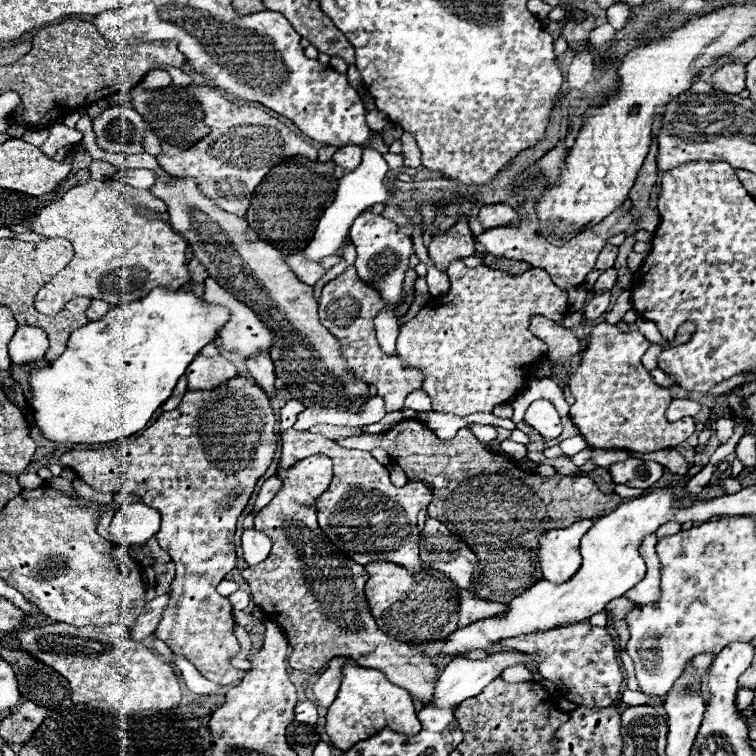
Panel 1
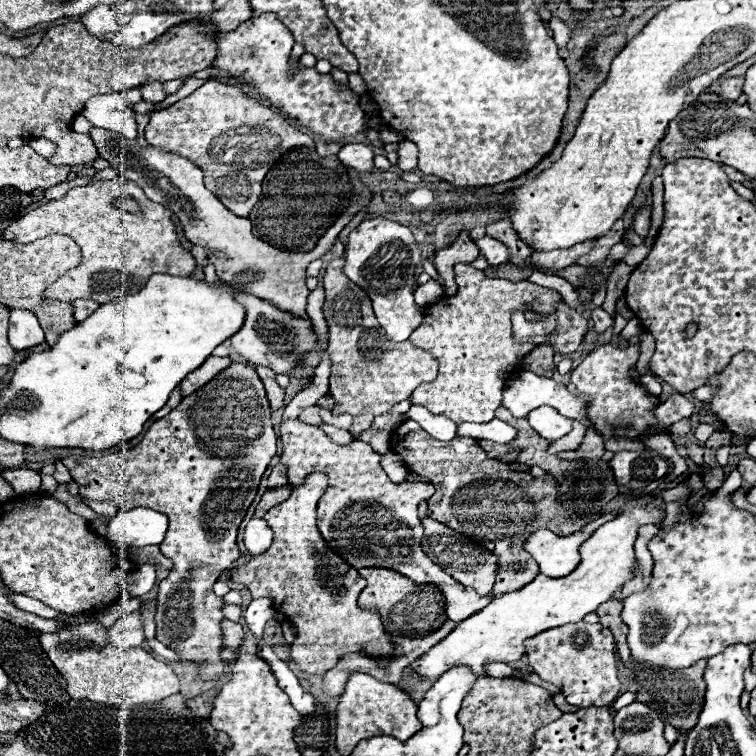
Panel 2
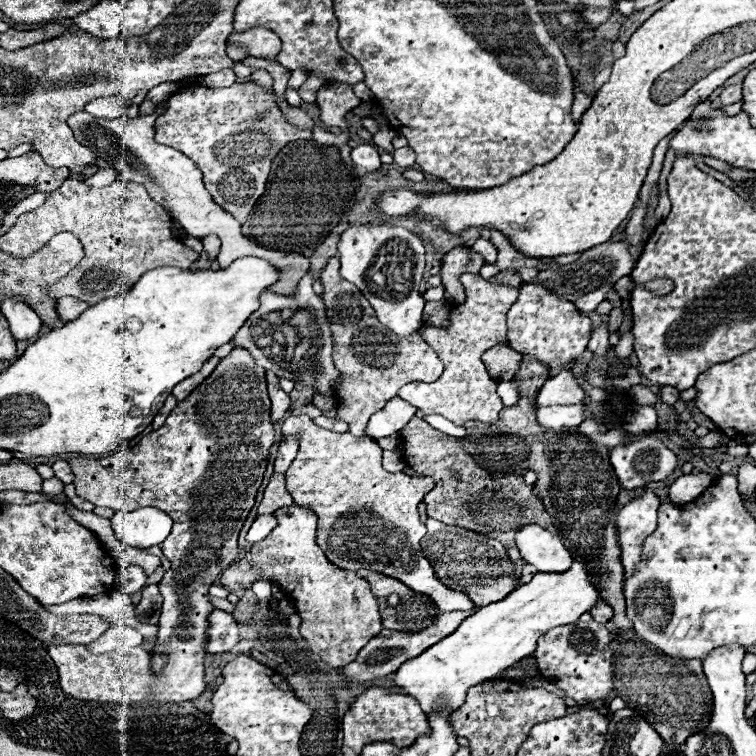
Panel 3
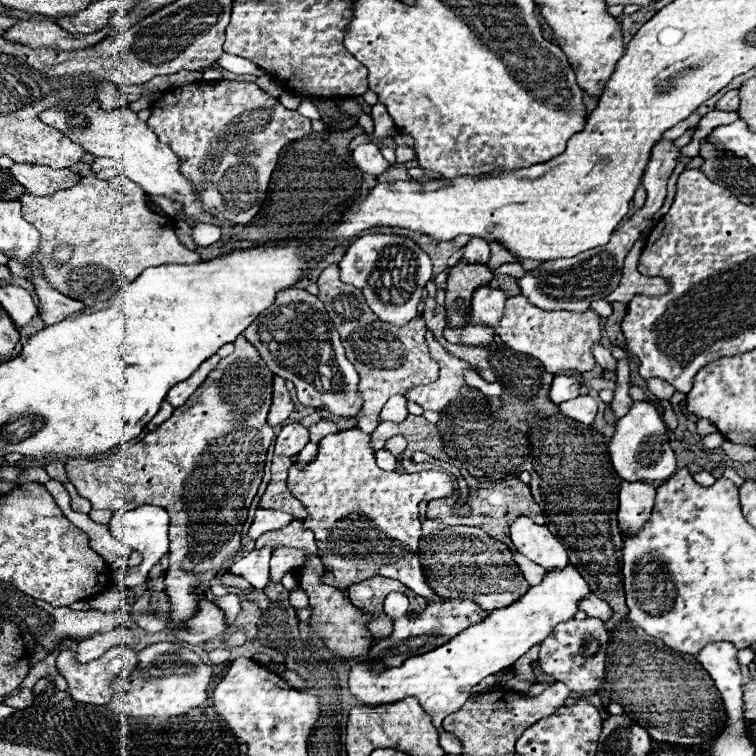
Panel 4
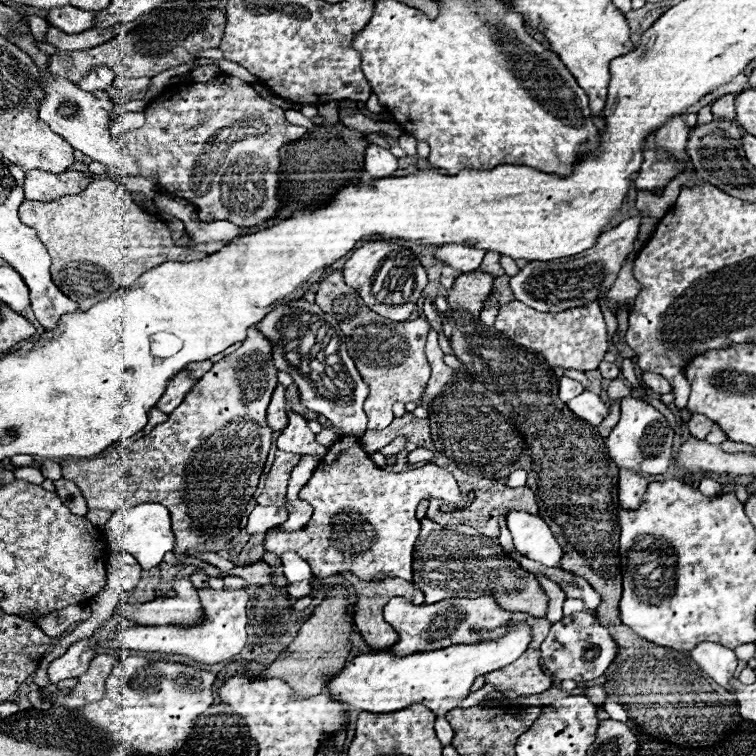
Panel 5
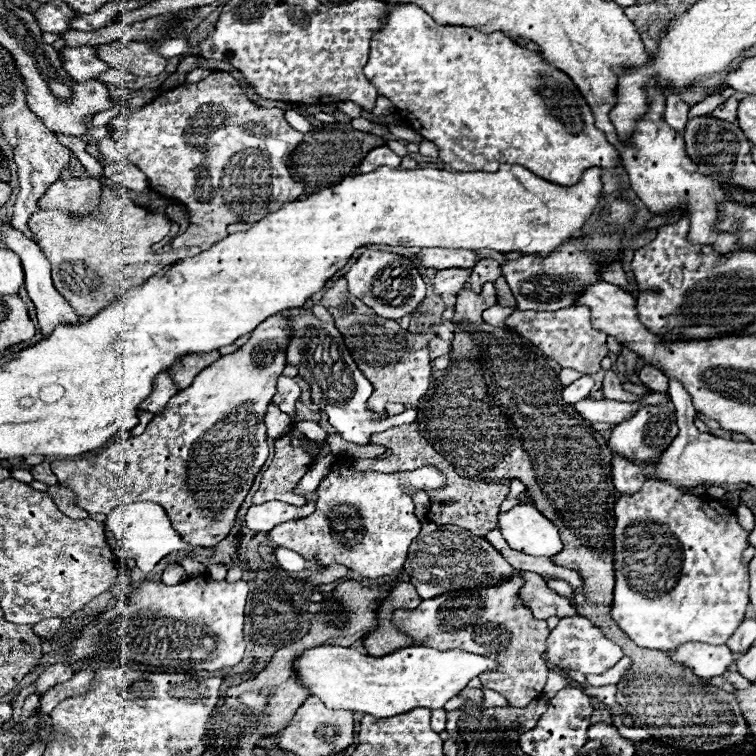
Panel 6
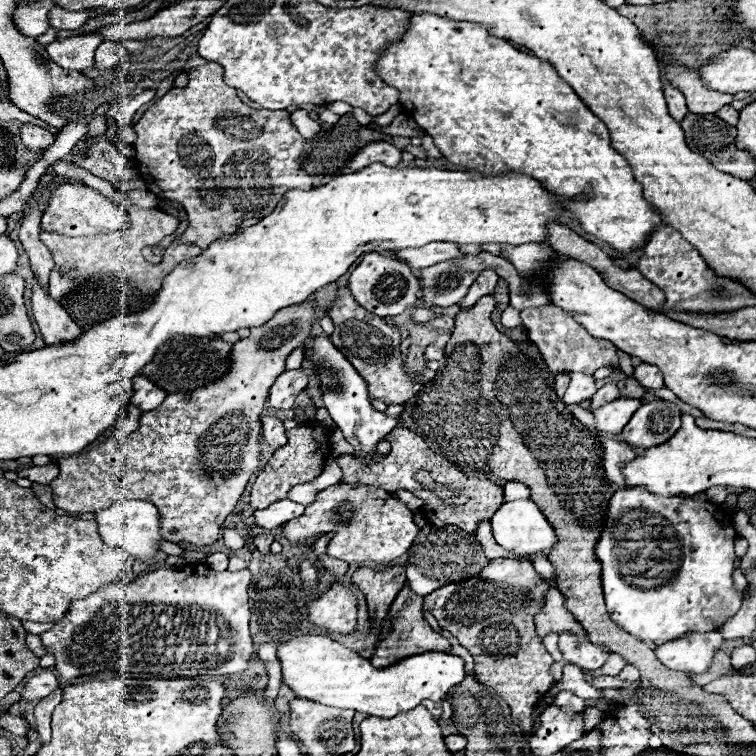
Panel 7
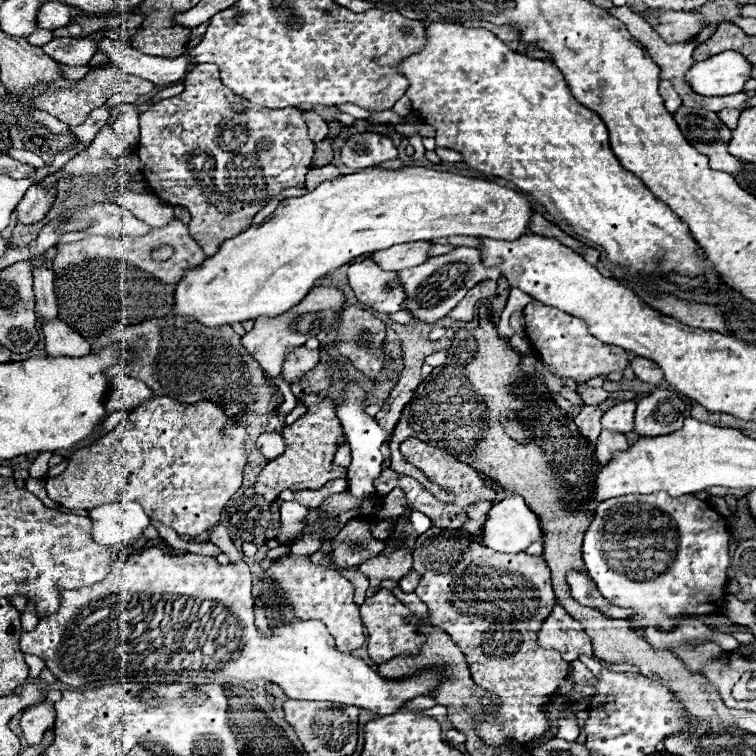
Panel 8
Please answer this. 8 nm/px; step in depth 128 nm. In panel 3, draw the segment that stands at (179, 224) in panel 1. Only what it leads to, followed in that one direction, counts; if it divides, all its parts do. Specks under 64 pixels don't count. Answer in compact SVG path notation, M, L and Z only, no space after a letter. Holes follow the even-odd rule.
M160 102L152 116L130 118L128 114L122 114L116 120L102 120L102 118L90 116L88 112L76 112L66 122L74 132L74 138L82 146L90 148L98 158L114 162L120 178L136 182L136 184L144 184L148 194L160 206L164 206L170 214L174 214L174 218L182 224L182 228L188 234L192 234L194 238L204 238L206 234L216 234L222 240L222 248L218 254L220 268L230 266L240 256L264 258L280 270L280 280L274 286L270 286L268 290L278 292L278 294L292 294L296 284L300 282L300 278L308 272L308 258L304 258L300 254L264 250L258 244L250 242L246 236L242 236L240 222L232 214L224 212L206 192L206 188L202 184L202 174L194 166L194 162L188 156L180 154L178 150L154 142L154 120L162 114L162 110L166 110L166 102Z

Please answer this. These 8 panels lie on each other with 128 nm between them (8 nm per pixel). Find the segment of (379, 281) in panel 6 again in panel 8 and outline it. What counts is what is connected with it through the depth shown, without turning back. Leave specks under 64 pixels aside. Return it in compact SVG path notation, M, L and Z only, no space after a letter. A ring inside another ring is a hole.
M372 260L352 264L348 268L348 282L358 302L376 312L392 314L404 308L406 296L396 272L386 272Z

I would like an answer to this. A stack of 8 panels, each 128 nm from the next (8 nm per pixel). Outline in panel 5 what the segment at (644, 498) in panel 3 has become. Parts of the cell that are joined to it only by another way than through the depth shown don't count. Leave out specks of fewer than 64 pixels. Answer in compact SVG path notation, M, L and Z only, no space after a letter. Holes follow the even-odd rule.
M619 470L618 475L618 500L622 508L634 510L640 506L640 498L648 488L648 480L634 470Z

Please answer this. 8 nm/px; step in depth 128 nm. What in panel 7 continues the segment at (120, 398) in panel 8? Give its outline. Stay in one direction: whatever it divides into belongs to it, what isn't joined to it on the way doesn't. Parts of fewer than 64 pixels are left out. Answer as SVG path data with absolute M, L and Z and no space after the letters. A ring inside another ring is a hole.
M134 378L132 380L130 404L138 406L140 410L144 410L144 412L154 410L164 402L164 398L166 398L164 390L160 390L158 386L152 386L152 382L148 382L146 378Z

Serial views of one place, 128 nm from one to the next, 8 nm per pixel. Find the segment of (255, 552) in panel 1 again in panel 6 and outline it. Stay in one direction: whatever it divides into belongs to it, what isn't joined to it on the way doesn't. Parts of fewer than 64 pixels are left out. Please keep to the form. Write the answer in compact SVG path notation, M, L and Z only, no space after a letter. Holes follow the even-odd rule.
M272 500L272 502L258 504L258 506L250 506L246 514L246 526L254 532L270 532L278 524L298 520L298 518L312 514L312 510L314 510L314 504L292 506L280 500Z

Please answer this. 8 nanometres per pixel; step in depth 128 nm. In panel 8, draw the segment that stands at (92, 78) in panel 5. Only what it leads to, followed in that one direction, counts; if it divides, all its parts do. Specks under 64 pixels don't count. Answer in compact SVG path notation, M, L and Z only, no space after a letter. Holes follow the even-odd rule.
M96 32L88 38L54 38L48 44L42 46L42 50L54 58L60 64L68 66L88 66L92 56L96 54L96 42L100 42L104 36L102 32Z

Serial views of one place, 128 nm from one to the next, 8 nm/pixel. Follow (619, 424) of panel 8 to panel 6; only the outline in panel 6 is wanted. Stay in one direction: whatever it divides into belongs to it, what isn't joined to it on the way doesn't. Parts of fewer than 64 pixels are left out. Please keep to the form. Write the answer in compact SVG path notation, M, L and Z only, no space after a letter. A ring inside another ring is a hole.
M650 394L636 402L618 402L618 400L580 400L574 404L574 408L590 422L606 422L606 424L620 424L628 420L640 406L652 406L666 402L666 394Z

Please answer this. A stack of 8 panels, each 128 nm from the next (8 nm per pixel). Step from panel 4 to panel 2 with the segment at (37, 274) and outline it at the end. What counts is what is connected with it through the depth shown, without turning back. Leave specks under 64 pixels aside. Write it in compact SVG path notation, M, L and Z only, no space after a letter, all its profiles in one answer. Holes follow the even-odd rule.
M74 300L74 318L80 322L84 320L88 314L92 314L92 310L96 310L100 304L92 302L92 300Z

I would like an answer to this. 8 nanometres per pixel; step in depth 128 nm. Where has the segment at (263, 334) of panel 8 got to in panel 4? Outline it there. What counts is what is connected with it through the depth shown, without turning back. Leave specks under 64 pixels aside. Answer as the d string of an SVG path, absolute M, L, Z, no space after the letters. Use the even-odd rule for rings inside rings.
M240 336L236 342L234 342L234 352L226 358L220 360L220 364L208 374L208 378L204 380L204 384L198 386L198 390L192 394L192 398L188 398L188 402L180 408L174 410L174 414L164 422L160 424L154 432L150 432L148 436L144 436L144 440L136 442L134 446L130 446L126 450L126 454L120 454L116 450L108 452L104 458L98 458L98 460L68 460L66 462L66 472L68 472L68 480L76 486L78 494L86 500L90 500L92 508L94 510L128 510L128 508L138 508L140 504L158 504L162 508L168 510L170 514L170 568L166 570L166 594L170 598L170 618L176 620L178 624L184 622L186 618L190 618L192 614L196 614L198 610L198 594L196 594L196 588L204 582L210 582L230 560L234 554L238 554L240 550L240 530L242 530L242 524L248 516L248 508L256 496L256 490L262 482L262 472L264 472L264 460L266 460L266 452L268 452L268 446L274 438L274 432L272 432L272 426L266 424L266 414L270 410L270 404L272 404L272 380L274 380L274 374L272 370L264 364L264 360L260 358L258 350L244 338Z

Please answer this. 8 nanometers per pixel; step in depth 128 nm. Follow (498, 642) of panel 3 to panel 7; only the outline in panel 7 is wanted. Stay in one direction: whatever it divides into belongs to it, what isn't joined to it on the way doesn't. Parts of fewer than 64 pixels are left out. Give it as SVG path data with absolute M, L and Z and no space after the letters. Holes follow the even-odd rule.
M302 634L278 648L282 682L296 698L314 700L334 708L352 708L368 716L392 718L416 708L422 700L440 702L464 678L464 660L446 652L424 652L388 668L374 668L370 660L344 648L324 634Z

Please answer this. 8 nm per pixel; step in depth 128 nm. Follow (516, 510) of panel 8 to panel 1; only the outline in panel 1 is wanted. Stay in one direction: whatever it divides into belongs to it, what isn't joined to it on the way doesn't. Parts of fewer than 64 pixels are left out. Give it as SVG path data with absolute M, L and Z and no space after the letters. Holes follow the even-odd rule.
M580 520L564 530L548 530L540 534L538 556L542 562L542 574L550 582L566 582L576 574L582 564L578 552L580 538L592 528L594 520Z

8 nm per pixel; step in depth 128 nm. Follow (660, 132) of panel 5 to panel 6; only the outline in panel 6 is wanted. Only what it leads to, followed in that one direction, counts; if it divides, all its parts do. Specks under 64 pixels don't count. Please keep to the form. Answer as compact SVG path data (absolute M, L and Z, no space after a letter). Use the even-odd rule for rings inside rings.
M668 94L666 96L666 124L672 126L674 130L684 130L686 122L688 122L688 112L690 106L686 102L682 102L682 98L678 94Z

